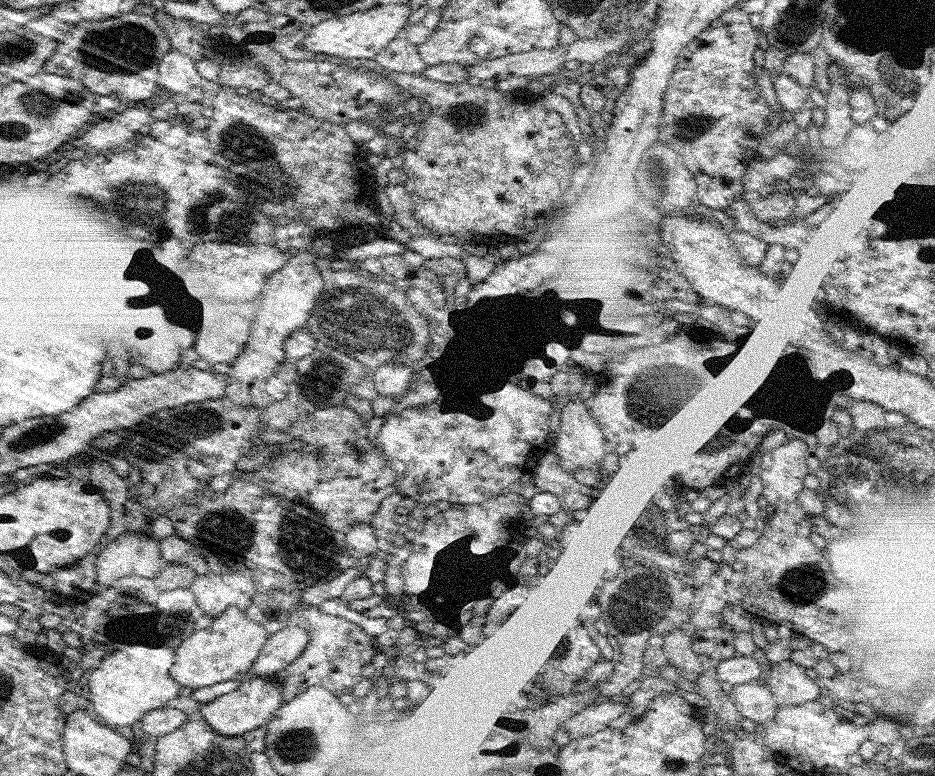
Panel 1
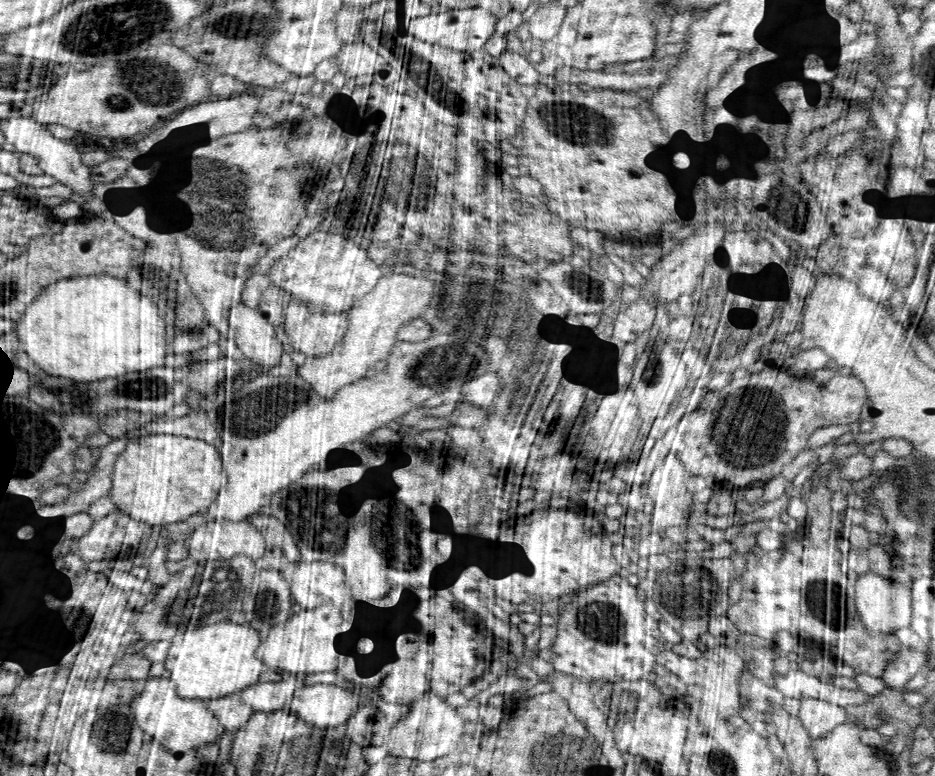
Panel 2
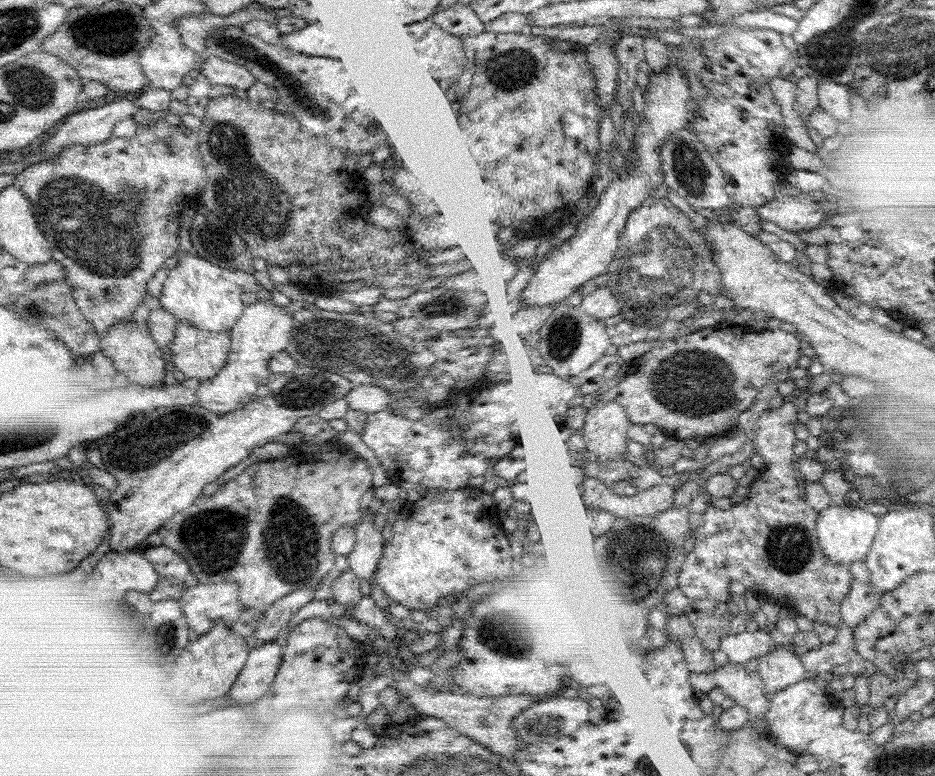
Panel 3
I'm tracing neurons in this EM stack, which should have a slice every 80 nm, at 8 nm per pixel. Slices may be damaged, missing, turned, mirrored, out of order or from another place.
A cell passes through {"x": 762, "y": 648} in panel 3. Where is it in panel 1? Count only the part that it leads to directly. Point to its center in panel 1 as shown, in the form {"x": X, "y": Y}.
{"x": 739, "y": 670}

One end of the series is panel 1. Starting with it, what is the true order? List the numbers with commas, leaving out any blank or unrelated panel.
1, 3, 2

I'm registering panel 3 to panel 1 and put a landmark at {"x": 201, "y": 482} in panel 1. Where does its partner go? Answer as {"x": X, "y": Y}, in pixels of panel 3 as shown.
{"x": 185, "y": 482}

